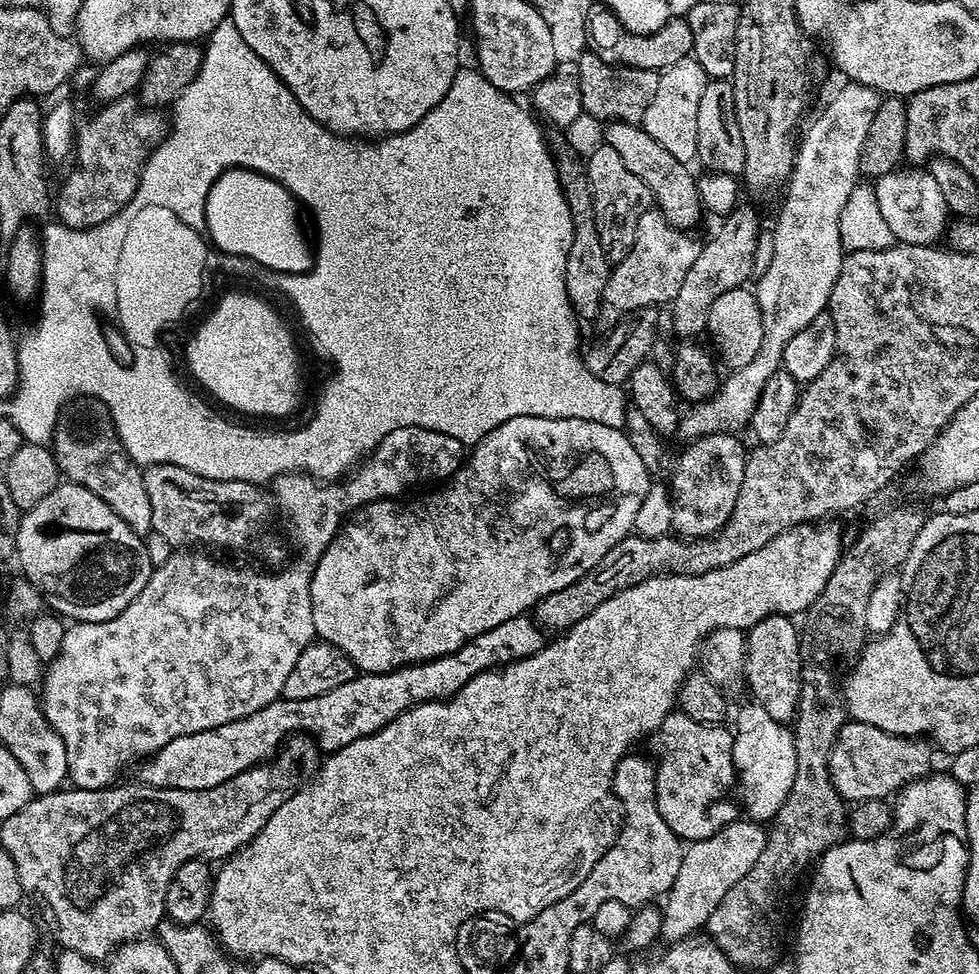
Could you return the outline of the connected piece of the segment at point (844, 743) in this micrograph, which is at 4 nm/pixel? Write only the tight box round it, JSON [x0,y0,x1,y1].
[828,719,933,802]

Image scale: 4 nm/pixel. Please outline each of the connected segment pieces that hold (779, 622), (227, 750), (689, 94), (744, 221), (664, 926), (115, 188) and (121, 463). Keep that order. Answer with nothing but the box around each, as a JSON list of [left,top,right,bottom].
[[744,613,800,723],[139,615,546,790],[642,55,709,165],[670,206,760,338],[661,818,767,942],[54,96,166,228],[50,412,152,538]]

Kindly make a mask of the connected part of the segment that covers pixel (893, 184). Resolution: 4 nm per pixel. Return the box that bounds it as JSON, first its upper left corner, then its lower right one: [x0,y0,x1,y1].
[875,166,950,245]

